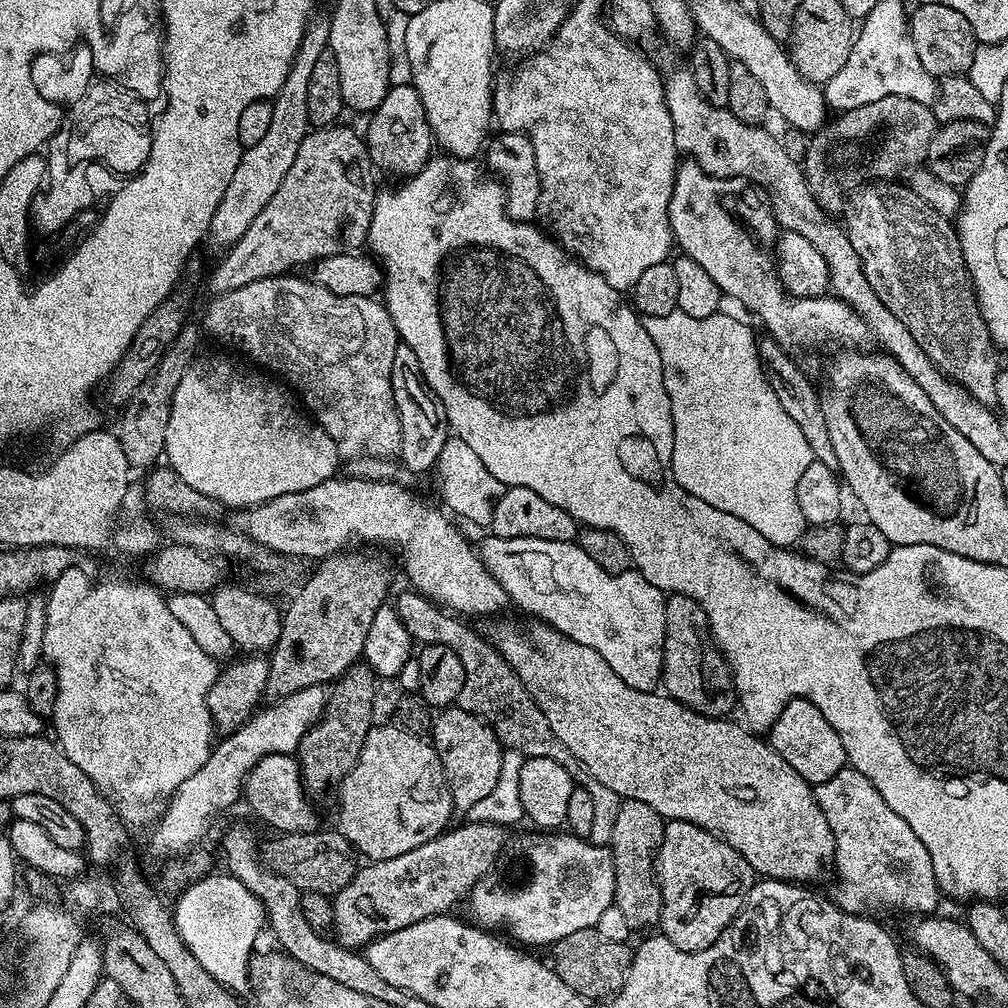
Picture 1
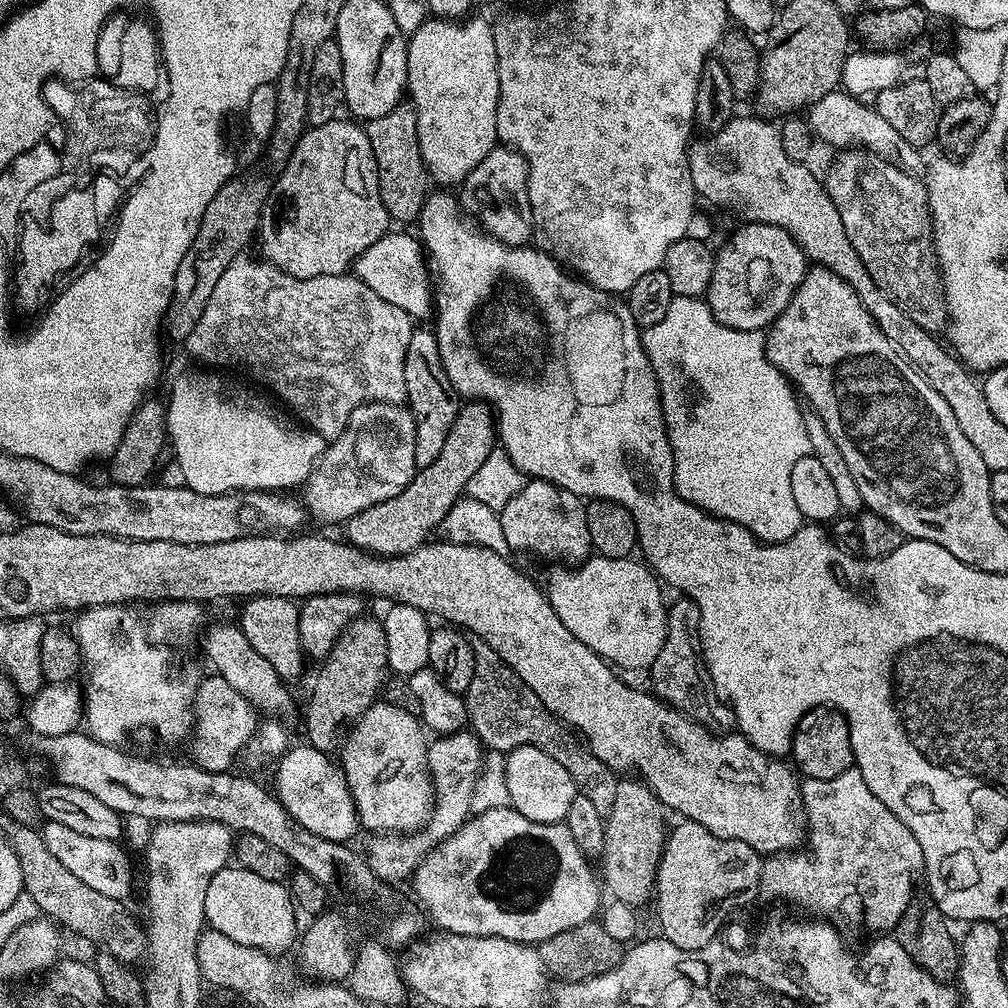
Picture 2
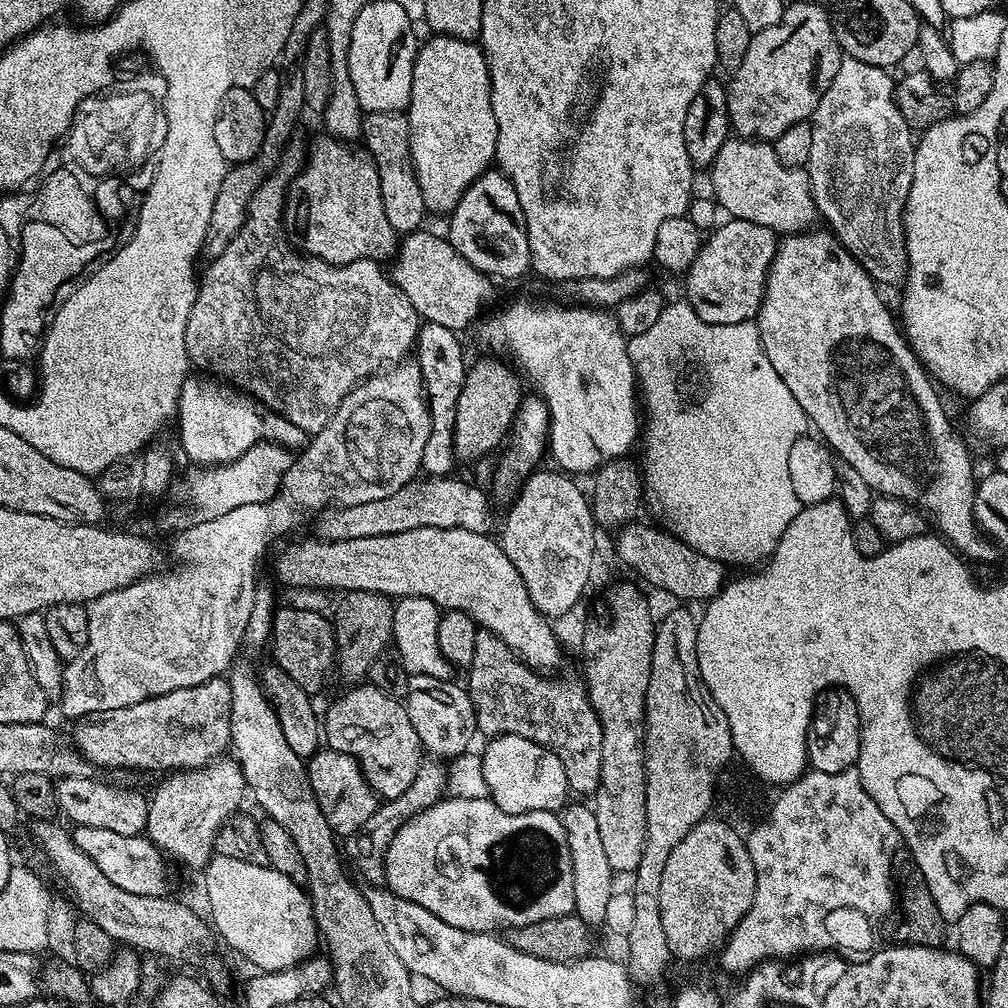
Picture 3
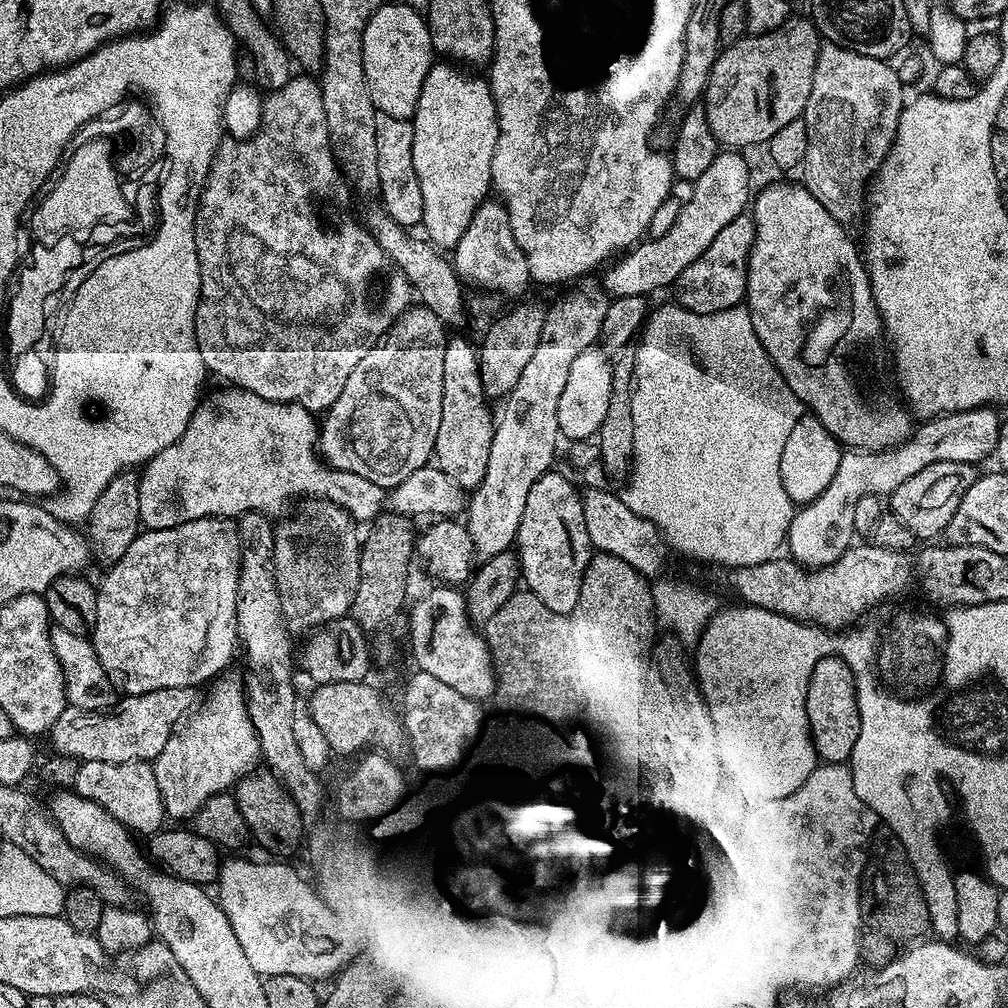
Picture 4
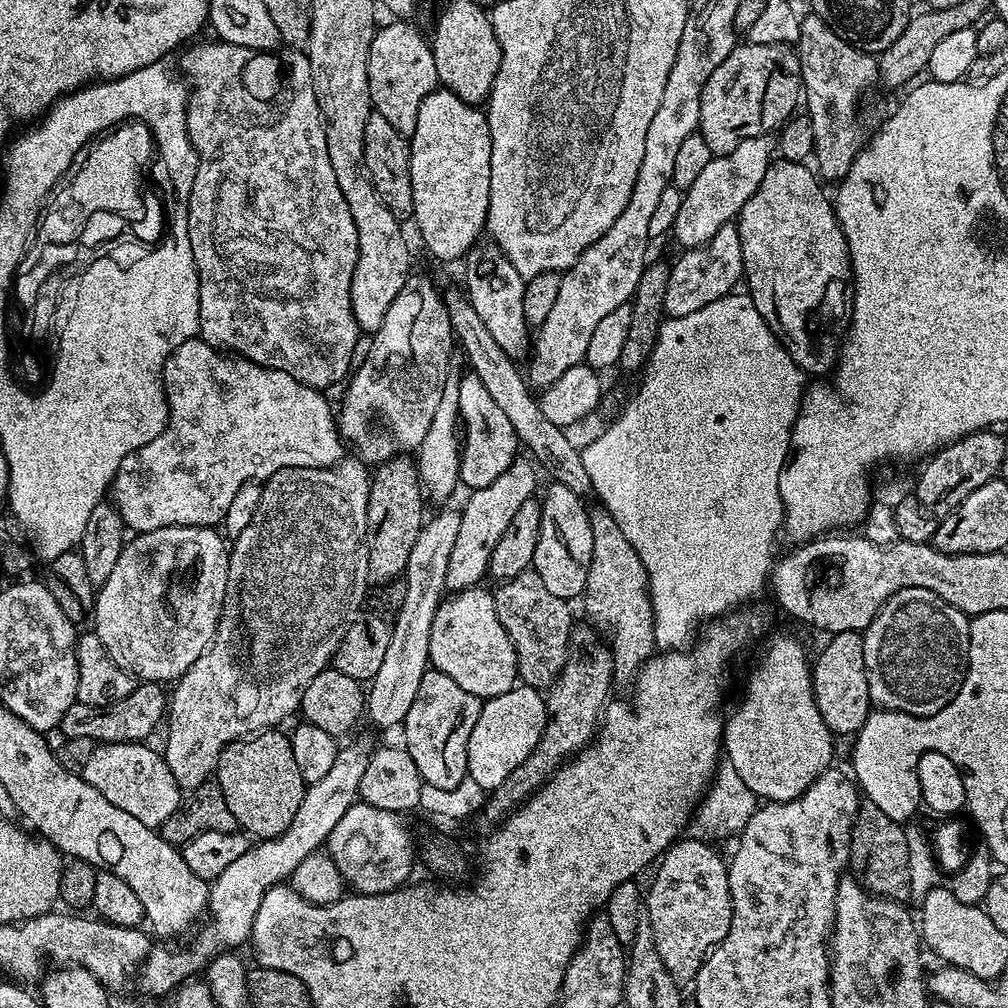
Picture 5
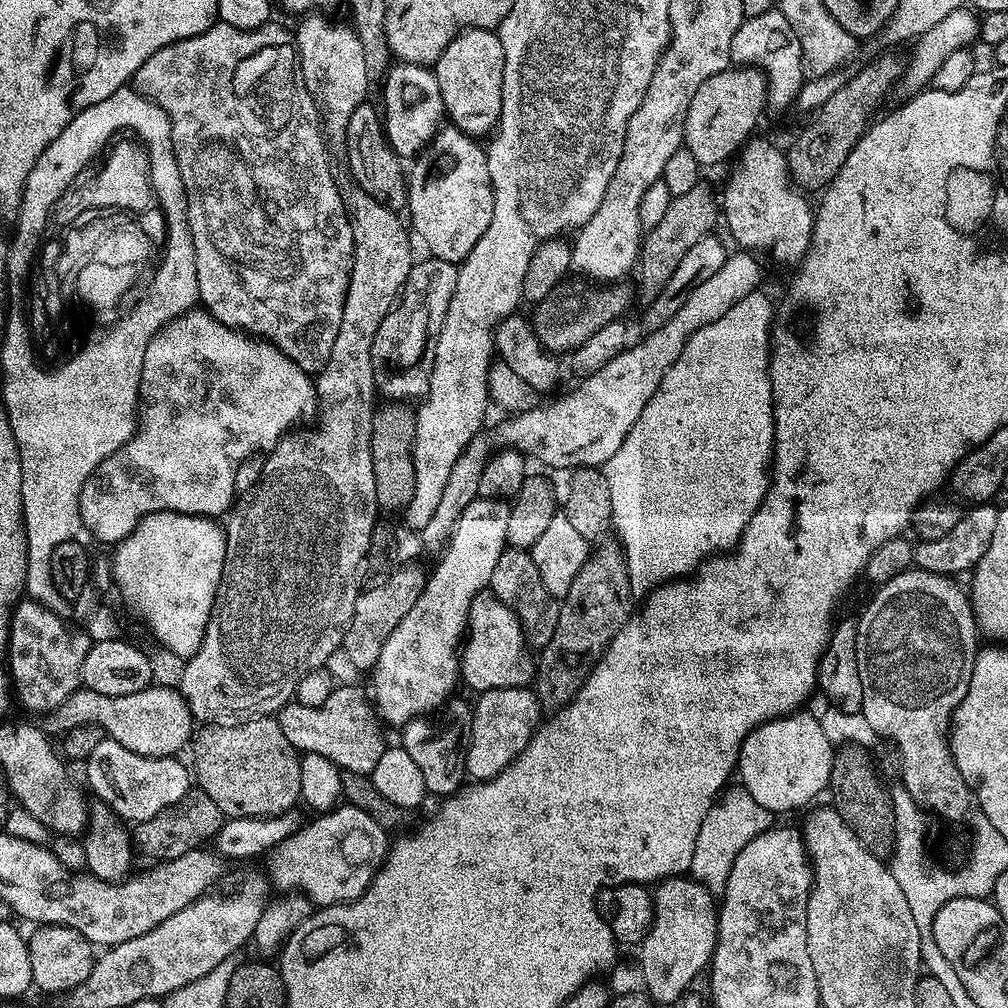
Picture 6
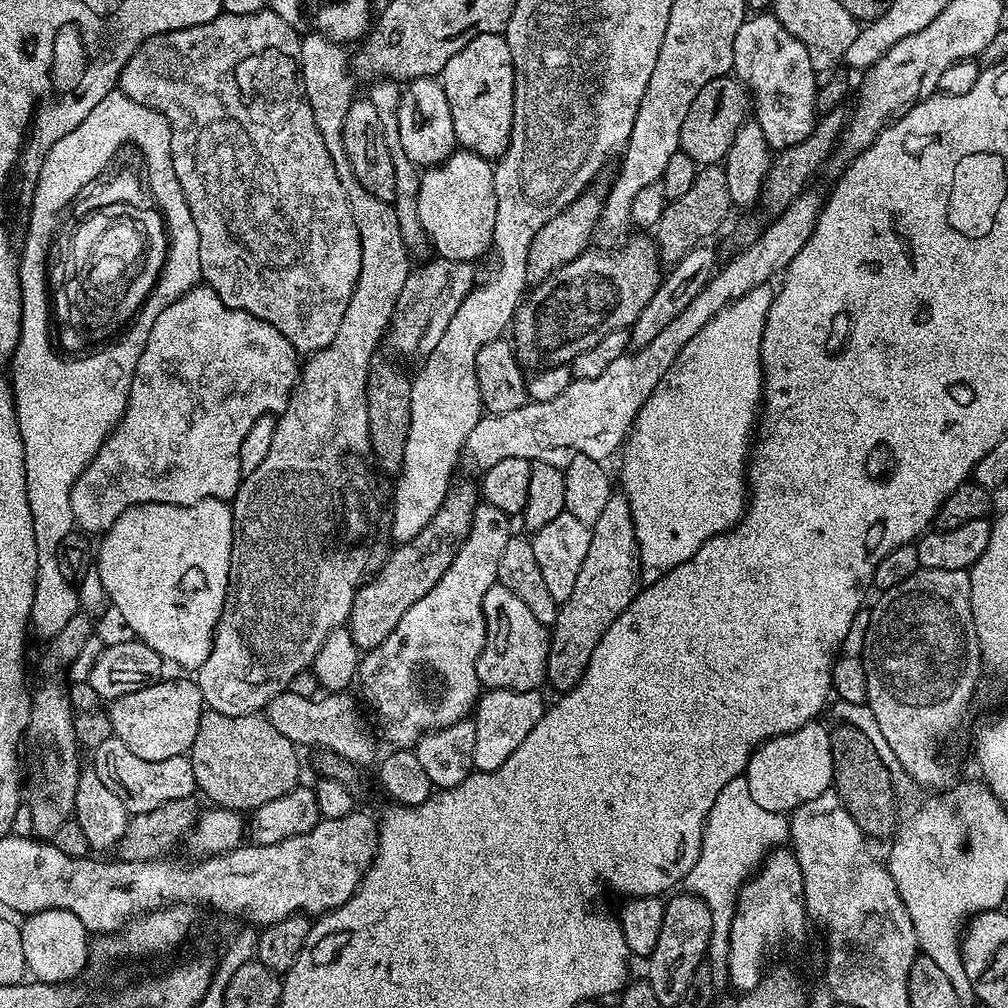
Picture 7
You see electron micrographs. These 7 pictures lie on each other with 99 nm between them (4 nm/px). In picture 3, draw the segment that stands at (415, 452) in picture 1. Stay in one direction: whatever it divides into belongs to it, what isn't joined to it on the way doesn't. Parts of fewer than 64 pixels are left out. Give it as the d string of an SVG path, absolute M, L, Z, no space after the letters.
M427 322L421 323L420 332L416 335L414 360L424 375L424 395L430 410L430 438L426 438L426 450L422 450L420 467L432 478L447 477L451 473L448 471L451 470L452 464L454 465L452 427L456 421L456 403L466 371L464 348L460 345L460 339L457 333L450 331L446 326Z

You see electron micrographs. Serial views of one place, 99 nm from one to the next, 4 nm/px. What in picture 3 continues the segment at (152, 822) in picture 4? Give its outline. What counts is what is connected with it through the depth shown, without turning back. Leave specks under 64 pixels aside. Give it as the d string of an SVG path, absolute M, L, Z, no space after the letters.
M65 776L55 781L56 807L76 826L98 826L98 830L114 830L114 834L141 835L148 826L149 797L132 788L115 788L91 776Z

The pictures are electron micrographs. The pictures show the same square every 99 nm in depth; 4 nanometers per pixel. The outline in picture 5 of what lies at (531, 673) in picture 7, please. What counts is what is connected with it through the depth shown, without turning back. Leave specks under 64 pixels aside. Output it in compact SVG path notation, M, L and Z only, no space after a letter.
M484 586L463 588L441 600L430 626L428 659L435 671L454 678L462 690L470 690L481 701L506 694L518 684L514 642L498 622L495 595Z

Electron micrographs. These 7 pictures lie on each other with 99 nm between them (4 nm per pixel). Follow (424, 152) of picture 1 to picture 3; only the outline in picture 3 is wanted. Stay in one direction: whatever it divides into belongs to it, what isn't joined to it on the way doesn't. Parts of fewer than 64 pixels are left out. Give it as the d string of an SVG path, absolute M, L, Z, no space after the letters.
M369 112L364 117L363 147L372 155L374 166L378 170L378 180L381 182L382 205L386 210L386 219L397 234L407 234L416 231L424 224L426 209L422 198L422 186L418 186L418 178L414 170L414 162L410 154L410 126L404 112Z

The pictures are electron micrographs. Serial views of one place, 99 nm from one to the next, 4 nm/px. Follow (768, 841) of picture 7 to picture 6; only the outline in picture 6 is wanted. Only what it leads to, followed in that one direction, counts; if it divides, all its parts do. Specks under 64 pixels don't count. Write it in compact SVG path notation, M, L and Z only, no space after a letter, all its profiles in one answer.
M743 790L725 791L712 805L706 818L702 818L702 830L698 830L698 842L694 846L691 875L713 890L723 889L734 866L734 858L773 824L773 813L768 812L766 806L758 806L750 793Z

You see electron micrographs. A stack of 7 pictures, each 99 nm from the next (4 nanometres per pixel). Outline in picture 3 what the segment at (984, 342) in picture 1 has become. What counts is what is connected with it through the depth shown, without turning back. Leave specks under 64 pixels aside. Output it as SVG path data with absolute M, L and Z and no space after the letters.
M851 58L841 59L838 66L838 74L834 74L834 82L822 94L818 106L812 111L810 125L812 124L812 137L808 140L808 164L806 171L812 197L816 203L816 210L821 221L825 220L827 227L833 236L840 239L840 245L857 260L877 285L905 283L908 274L908 255L906 254L906 242L904 241L904 207L910 194L910 186L914 182L914 158L916 157L917 141L914 139L914 129L902 118L902 110L896 105L896 84L891 80L889 73L878 66L870 66L861 60Z

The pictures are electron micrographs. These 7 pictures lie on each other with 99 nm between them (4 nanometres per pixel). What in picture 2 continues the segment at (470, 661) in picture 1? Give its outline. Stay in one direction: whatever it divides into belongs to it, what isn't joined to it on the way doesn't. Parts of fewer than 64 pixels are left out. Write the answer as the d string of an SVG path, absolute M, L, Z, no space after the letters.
M471 637L474 650L474 678L470 678L470 686L463 692L464 709L468 712L467 723L471 731L475 732L485 749L502 751L505 754L513 752L518 746L534 746L550 754L562 766L566 766L566 774L574 778L579 795L590 798L599 812L607 813L614 802L617 773L606 766L593 752L570 731L568 725L562 723L514 674L502 658L482 638Z

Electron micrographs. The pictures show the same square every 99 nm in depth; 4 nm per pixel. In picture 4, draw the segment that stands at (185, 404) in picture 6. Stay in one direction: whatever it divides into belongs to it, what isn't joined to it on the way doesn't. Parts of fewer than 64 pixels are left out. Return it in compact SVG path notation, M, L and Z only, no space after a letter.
M224 386L221 392L216 392L209 398L208 404L206 404L206 402L201 403L190 418L190 422L186 426L182 438L178 438L178 442L174 442L174 446L166 446L166 450L154 454L154 458L150 458L147 464L143 465L142 471L139 473L138 477L138 510L140 511L140 523L148 530L166 530L170 526L178 526L182 522L190 522L198 518L206 518L207 516L236 518L245 512L273 514L272 512L278 511L295 492L305 492L308 498L323 498L333 501L339 504L341 508L345 508L345 510L348 511L348 515L356 522L361 522L360 520L371 522L385 511L385 489L379 488L374 482L370 482L358 474L340 472L337 468L328 467L318 455L318 420L313 413L308 412L305 408L297 404L283 404L282 402L270 402L266 398L258 398L258 394L250 394L244 388L235 386Z

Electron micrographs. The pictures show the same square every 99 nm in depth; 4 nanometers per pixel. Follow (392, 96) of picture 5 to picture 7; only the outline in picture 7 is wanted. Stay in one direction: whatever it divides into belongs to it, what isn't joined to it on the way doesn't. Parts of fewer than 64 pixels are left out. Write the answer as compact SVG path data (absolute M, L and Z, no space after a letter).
M422 77L420 80L411 81L403 89L398 110L398 125L406 156L421 169L427 170L444 163L457 147L450 102L446 102L444 85L439 79Z

